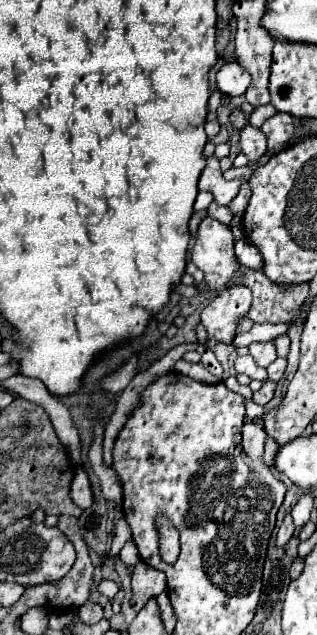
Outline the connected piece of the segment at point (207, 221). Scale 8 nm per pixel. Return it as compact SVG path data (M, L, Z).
M210 215L204 217L198 227L198 237L192 249L192 261L198 269L204 271L206 291L212 295L210 303L202 309L202 315L200 315L202 325L206 327L210 337L214 337L220 343L232 345L238 325L246 319L252 307L252 291L244 283L238 283L240 261L236 259L236 253L234 253L234 235L230 227Z

